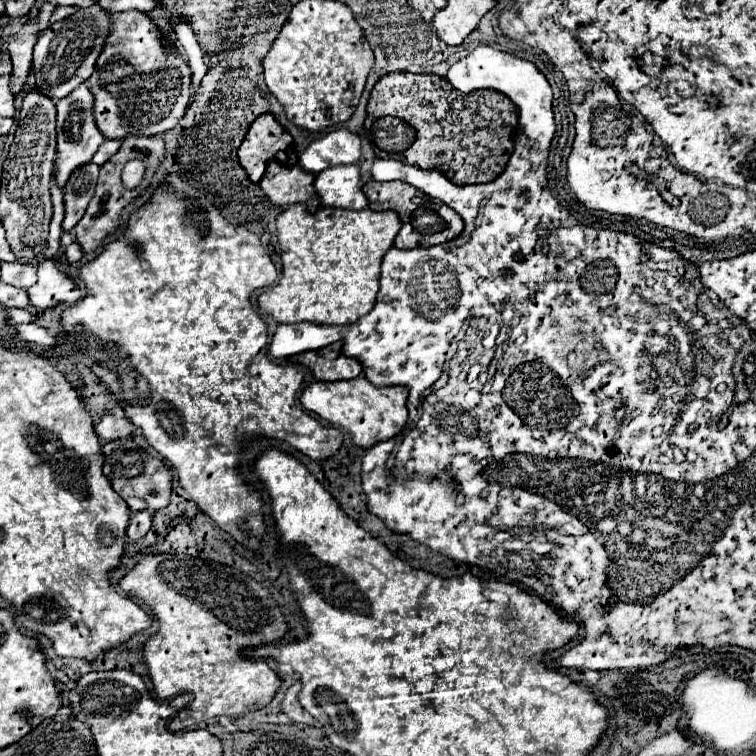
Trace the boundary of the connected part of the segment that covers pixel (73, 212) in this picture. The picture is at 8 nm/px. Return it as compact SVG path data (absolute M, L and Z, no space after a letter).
M96 163L80 165L70 175L70 179L64 187L64 207L66 207L66 215L64 215L64 223L62 223L64 231L72 231L72 227L82 219L82 213L86 211L86 205L90 203L90 199L94 195L96 179L98 179Z

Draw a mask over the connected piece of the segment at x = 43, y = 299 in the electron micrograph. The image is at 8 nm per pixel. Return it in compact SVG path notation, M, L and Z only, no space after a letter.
M44 261L42 265L38 265L38 281L26 291L30 295L30 303L36 307L52 307L60 301L74 303L84 295L74 285L74 281L52 261Z

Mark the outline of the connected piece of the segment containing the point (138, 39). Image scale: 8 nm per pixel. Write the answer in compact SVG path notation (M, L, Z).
M124 11L114 13L114 29L104 45L102 57L98 57L98 65L94 75L90 77L92 93L94 93L94 117L98 129L102 129L104 137L122 139L130 133L134 135L158 135L178 125L184 117L190 103L192 89L192 73L188 61L182 57L178 43L168 41L156 21L142 11Z

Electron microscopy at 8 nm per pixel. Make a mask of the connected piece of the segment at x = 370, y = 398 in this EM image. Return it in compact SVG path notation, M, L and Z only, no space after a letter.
M362 375L350 381L336 381L336 383L322 383L312 381L300 395L300 403L314 411L318 417L326 419L334 427L342 427L350 433L354 445L362 449L370 449L380 441L388 441L402 431L408 419L406 409L406 387L374 387Z

